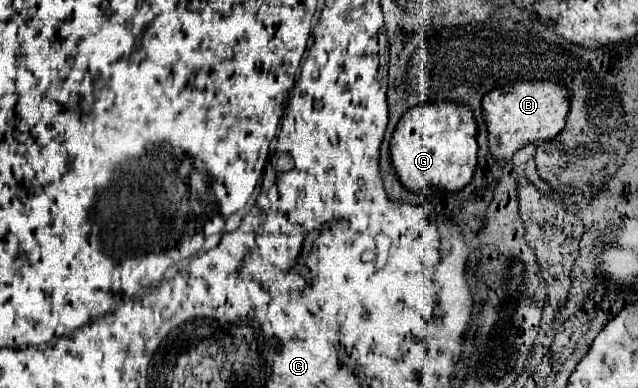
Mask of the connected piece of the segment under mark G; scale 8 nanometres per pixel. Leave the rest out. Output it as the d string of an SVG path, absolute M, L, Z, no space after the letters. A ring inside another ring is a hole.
M442 101L434 105L416 105L408 109L390 143L392 163L400 181L412 189L422 191L426 187L442 187L446 191L460 191L470 183L478 167L478 125L472 109L464 103Z

